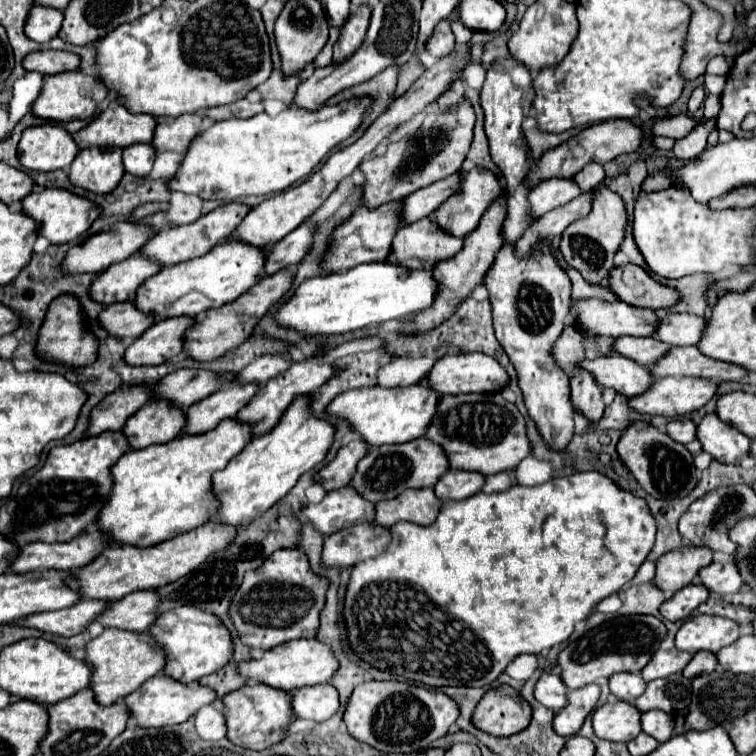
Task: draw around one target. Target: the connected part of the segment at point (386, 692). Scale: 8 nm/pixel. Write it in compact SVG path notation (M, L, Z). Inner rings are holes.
M368 681L354 689L354 693L348 697L346 709L344 709L344 725L348 733L366 745L372 745L374 749L382 753L404 753L410 755L416 749L428 749L432 741L444 737L450 729L450 725L458 719L460 709L458 705L446 697L444 693L432 693L420 685L410 685L406 681Z

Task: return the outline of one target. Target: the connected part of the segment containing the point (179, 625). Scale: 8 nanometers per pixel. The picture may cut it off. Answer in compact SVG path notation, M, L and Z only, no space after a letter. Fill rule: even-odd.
M192 605L178 607L158 615L156 621L150 625L148 633L150 637L154 637L154 641L158 641L166 649L166 665L162 673L184 685L218 671L232 657L230 631L222 625L218 617L204 613L202 609L196 609Z

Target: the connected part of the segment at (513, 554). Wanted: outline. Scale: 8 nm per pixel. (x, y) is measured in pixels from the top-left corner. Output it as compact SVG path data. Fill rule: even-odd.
M588 471L574 473L570 477L556 477L538 487L512 485L510 489L500 493L476 493L462 501L444 501L440 515L432 525L422 527L414 523L394 523L390 527L390 533L392 539L386 551L382 551L378 557L370 561L354 565L350 581L346 585L342 617L348 631L346 639L350 643L350 651L374 669L390 671L392 675L404 677L426 687L484 687L496 681L514 657L522 653L538 655L542 649L550 649L552 645L566 641L572 635L574 625L578 621L584 621L598 601L612 593L618 593L624 585L628 585L654 545L656 521L650 515L644 499L620 489L608 477L596 471Z

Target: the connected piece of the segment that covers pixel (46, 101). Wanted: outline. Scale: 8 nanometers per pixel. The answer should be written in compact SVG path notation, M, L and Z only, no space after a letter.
M66 71L58 75L48 75L44 77L42 91L38 99L32 103L32 115L46 119L46 121L56 121L56 123L66 123L74 119L90 119L96 113L96 105L108 97L106 87L94 77L94 75L82 75L78 71Z

